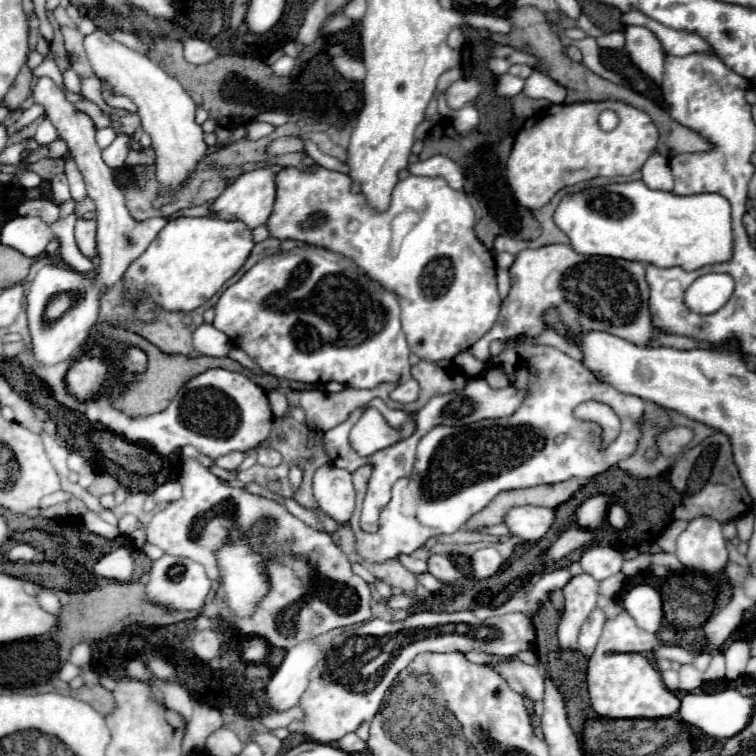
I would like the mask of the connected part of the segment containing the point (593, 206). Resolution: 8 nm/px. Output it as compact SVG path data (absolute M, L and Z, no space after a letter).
M644 181L612 183L606 187L586 189L572 197L564 197L554 213L554 221L568 235L572 249L582 255L604 255L626 261L642 261L656 267L682 267L684 271L724 263L730 261L734 255L730 203L718 193L674 195L666 191L654 191L646 187Z

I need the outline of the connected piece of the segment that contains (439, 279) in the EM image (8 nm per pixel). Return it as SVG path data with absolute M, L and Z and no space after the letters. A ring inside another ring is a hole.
M288 167L282 169L276 177L274 213L266 223L272 237L304 241L350 257L384 289L390 289L392 293L396 293L402 305L402 331L406 333L408 347L420 359L428 359L428 361L452 359L458 353L470 349L474 341L478 341L484 333L492 329L498 317L500 297L496 291L496 265L492 263L492 253L474 235L474 225L476 225L476 217L470 201L466 199L466 193L450 189L446 181L440 177L432 179L432 177L408 175L396 185L392 193L392 207L384 215L376 215L366 205L360 193L352 193L352 181L346 173L330 171L324 167L320 167L316 173L304 173ZM406 209L416 211L420 215L420 221L404 235L398 253L390 255L390 245L392 245L390 223L398 213Z

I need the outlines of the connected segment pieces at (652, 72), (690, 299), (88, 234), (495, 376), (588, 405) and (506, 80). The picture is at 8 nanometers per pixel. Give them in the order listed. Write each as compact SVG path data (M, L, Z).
M626 27L626 53L630 59L656 83L662 81L662 67L666 53L660 39L646 27Z
M708 273L708 275L698 277L686 291L686 305L694 309L696 313L710 313L720 307L720 303L714 307L712 303L708 305L708 299L712 297L720 297L720 275L718 273Z
M78 219L76 221L76 245L84 257L96 257L96 221Z
M498 369L488 371L488 373L484 375L484 379L488 381L488 385L490 385L492 389L504 389L504 387L508 387L508 379L506 379L506 375L504 375L502 371L498 371Z
M600 401L580 403L578 409L576 409L576 415L586 419L586 421L594 421L594 423L598 423L604 429L602 445L608 445L620 433L620 421L618 421L616 413L608 405L600 403Z
M504 73L504 75L498 77L496 93L498 93L500 97L514 97L514 95L518 95L522 89L524 89L524 79L514 77L514 75L510 75L510 73Z

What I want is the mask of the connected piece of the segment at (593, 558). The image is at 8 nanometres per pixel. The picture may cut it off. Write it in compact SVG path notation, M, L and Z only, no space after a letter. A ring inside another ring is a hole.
M590 547L580 559L584 573L592 575L596 581L616 575L622 569L622 563L624 559L612 547Z

